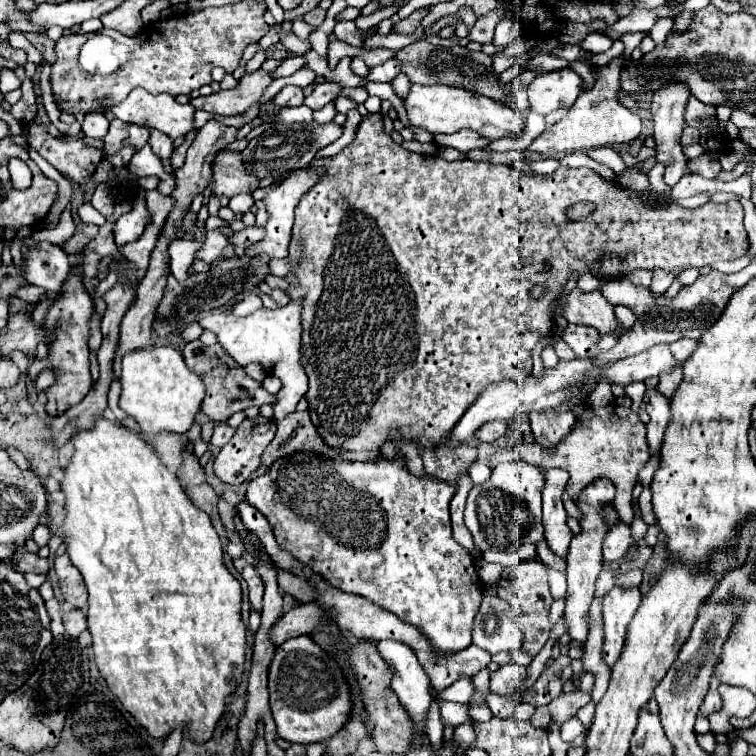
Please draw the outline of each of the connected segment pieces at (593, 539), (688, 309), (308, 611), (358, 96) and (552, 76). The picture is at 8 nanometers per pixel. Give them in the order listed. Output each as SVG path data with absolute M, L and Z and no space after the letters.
M595 479L593 483L589 483L577 497L575 497L575 505L581 513L581 519L579 519L579 527L581 531L573 537L571 541L571 547L569 547L569 553L567 553L567 595L565 595L565 623L567 623L567 635L571 637L571 641L577 641L583 649L585 641L587 641L587 613L589 613L589 605L593 601L593 593L595 593L595 581L597 581L597 575L601 571L601 565L603 565L603 553L601 553L601 547L603 547L603 539L607 535L607 521L603 517L603 511L607 507L607 503L613 501L615 497L616 488L609 479Z
M711 271L709 275L699 277L699 281L695 281L693 285L683 287L675 295L675 299L665 299L663 295L651 297L649 289L635 287L633 283L629 283L627 277L607 281L603 287L599 287L601 295L612 306L629 305L637 313L637 321L631 327L631 335L623 335L623 339L619 339L613 349L601 353L597 357L595 365L600 367L603 363L613 363L613 361L625 359L629 355L635 355L639 351L645 351L653 345L671 343L671 341L677 341L681 337L699 339L703 335L703 331L707 327L711 327L711 323L715 323L715 319L719 319L719 315L723 313L723 307L731 299L731 295L743 285L741 281L743 281L743 271L739 275L723 275L719 271Z
M305 603L299 607L293 607L285 611L271 627L269 637L275 647L279 647L283 641L299 635L309 635L317 623L323 621L323 611L315 607L315 603Z
M344 87L339 96L347 96L357 103L364 103L369 95L364 87Z
M573 69L551 71L545 75L537 75L527 89L529 107L535 113L547 115L555 109L569 109L581 89L581 77Z

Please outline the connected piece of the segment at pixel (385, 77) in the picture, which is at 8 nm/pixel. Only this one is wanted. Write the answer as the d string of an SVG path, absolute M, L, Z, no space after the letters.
M393 59L373 67L367 75L367 81L391 81L399 73L399 63L393 63Z

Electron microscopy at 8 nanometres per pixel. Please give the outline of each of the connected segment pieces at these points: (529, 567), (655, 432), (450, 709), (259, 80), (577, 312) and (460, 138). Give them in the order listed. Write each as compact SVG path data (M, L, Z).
M529 559L529 561L521 561L513 573L507 578L502 578L498 584L497 595L503 601L509 603L509 615L505 617L509 621L513 621L513 629L521 631L521 647L519 649L525 650L532 658L541 651L543 643L549 639L549 607L553 603L553 597L549 593L549 583L547 583L547 573L545 573L545 565L537 559Z
M655 389L647 391L643 401L647 403L647 413L649 413L647 445L649 445L651 455L657 455L661 451L661 445L663 445L665 429L671 421L671 407L669 407L669 401L663 395L659 395Z
M438 699L438 704L444 726L456 727L471 722L467 704L447 702L443 699Z
M261 69L253 73L245 73L241 77L241 83L235 89L229 91L217 91L211 95L201 95L197 99L191 99L191 105L195 109L203 109L209 113L219 113L219 115L239 115L245 113L249 107L257 105L259 99L263 97L265 89L273 81L273 73L265 73Z
M573 289L571 295L565 299L565 319L575 325L587 325L595 327L599 335L615 333L621 337L625 329L621 329L613 307L599 295L599 291L593 293L581 293L579 289Z
M461 129L457 133L451 135L435 135L435 143L441 147L453 147L459 149L463 153L471 151L471 149L483 149L489 145L487 137L481 137L479 133L471 131L471 129Z

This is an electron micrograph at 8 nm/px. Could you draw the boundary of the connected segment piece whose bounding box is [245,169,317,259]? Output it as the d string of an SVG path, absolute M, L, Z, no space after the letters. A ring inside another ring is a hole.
M301 169L301 171L295 171L293 175L289 175L281 185L277 185L269 195L265 195L263 203L267 207L267 215L269 215L269 221L265 225L265 237L247 247L245 253L249 257L267 257L267 259L273 259L273 257L287 257L287 245L289 245L289 239L291 239L291 227L293 227L293 209L295 209L295 203L297 199L301 199L303 191L307 191L311 185L315 185L315 179L317 175L313 171L307 171L307 169Z

